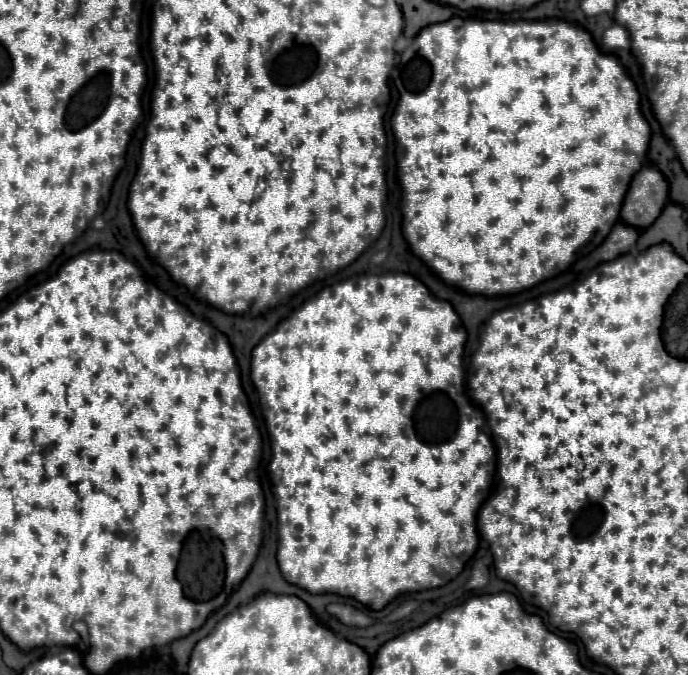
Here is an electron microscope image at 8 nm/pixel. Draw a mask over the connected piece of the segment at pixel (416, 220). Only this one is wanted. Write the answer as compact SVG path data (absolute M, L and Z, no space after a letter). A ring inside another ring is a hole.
M456 15L448 21L424 27L414 39L414 57L404 65L398 87L400 99L390 99L384 113L386 127L386 165L402 167L402 187L406 187L406 239L414 243L414 251L426 259L426 263L446 281L466 289L468 293L502 295L516 293L536 283L550 279L568 269L580 247L588 241L600 245L614 227L624 193L628 191L632 175L642 167L648 143L650 125L640 111L640 93L636 83L626 75L614 53L602 53L592 35L574 23L550 19L550 21L478 21L466 19L456 31Z

